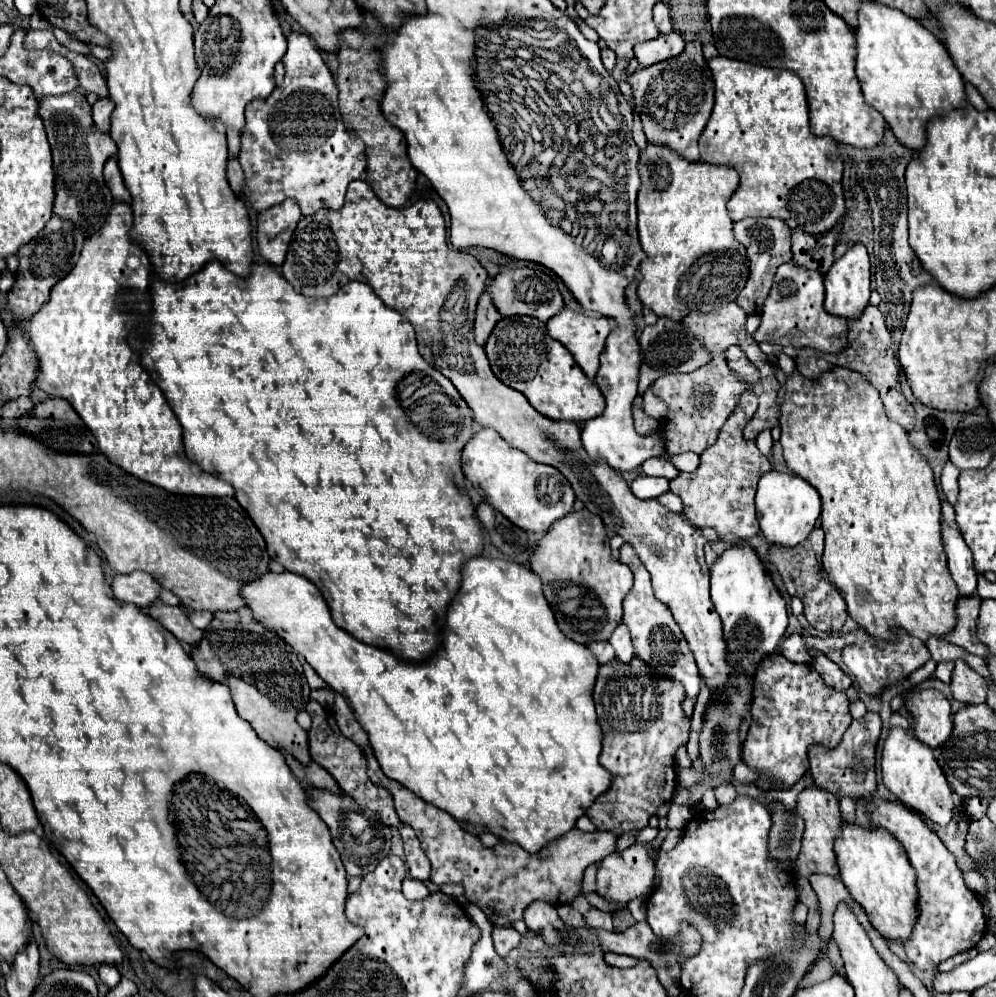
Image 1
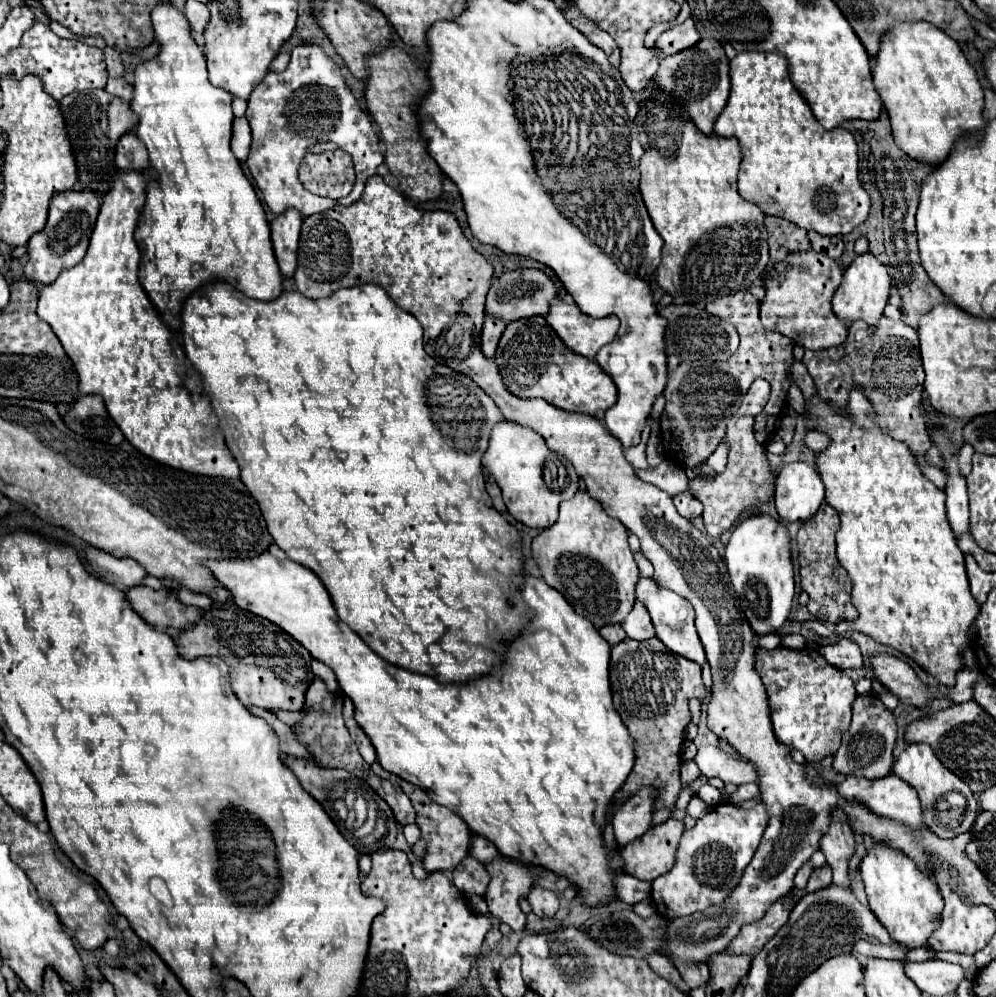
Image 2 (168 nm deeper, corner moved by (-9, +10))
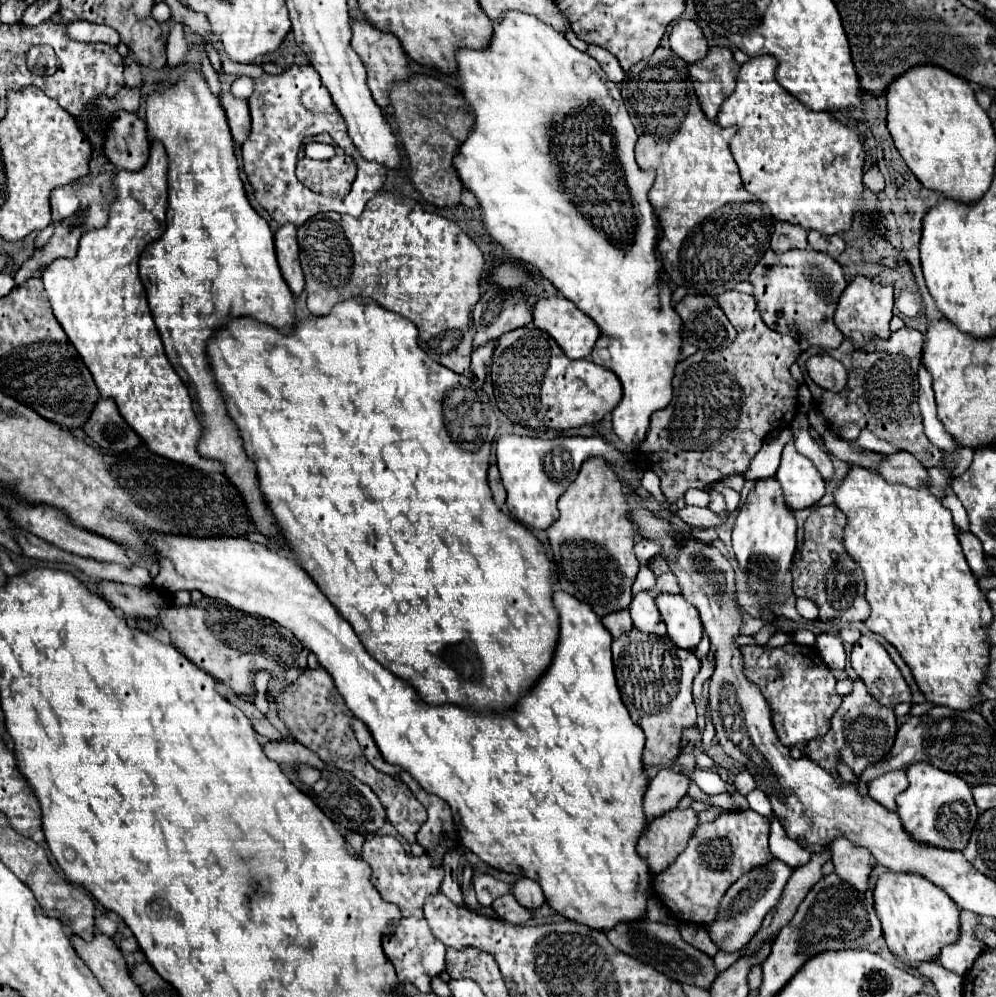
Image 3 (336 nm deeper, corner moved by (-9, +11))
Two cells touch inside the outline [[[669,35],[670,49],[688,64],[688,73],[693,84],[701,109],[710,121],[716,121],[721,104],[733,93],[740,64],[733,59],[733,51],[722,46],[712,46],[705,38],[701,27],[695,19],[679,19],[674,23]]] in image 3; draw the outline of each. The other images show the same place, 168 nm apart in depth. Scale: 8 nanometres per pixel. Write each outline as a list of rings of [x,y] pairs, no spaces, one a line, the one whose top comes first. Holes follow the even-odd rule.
[[[679,19],[669,35],[670,49],[687,64],[705,59],[711,47],[695,19]]]
[[[712,46],[698,63],[688,64],[688,73],[701,109],[710,121],[716,121],[721,104],[733,93],[740,64],[733,59],[733,51]]]

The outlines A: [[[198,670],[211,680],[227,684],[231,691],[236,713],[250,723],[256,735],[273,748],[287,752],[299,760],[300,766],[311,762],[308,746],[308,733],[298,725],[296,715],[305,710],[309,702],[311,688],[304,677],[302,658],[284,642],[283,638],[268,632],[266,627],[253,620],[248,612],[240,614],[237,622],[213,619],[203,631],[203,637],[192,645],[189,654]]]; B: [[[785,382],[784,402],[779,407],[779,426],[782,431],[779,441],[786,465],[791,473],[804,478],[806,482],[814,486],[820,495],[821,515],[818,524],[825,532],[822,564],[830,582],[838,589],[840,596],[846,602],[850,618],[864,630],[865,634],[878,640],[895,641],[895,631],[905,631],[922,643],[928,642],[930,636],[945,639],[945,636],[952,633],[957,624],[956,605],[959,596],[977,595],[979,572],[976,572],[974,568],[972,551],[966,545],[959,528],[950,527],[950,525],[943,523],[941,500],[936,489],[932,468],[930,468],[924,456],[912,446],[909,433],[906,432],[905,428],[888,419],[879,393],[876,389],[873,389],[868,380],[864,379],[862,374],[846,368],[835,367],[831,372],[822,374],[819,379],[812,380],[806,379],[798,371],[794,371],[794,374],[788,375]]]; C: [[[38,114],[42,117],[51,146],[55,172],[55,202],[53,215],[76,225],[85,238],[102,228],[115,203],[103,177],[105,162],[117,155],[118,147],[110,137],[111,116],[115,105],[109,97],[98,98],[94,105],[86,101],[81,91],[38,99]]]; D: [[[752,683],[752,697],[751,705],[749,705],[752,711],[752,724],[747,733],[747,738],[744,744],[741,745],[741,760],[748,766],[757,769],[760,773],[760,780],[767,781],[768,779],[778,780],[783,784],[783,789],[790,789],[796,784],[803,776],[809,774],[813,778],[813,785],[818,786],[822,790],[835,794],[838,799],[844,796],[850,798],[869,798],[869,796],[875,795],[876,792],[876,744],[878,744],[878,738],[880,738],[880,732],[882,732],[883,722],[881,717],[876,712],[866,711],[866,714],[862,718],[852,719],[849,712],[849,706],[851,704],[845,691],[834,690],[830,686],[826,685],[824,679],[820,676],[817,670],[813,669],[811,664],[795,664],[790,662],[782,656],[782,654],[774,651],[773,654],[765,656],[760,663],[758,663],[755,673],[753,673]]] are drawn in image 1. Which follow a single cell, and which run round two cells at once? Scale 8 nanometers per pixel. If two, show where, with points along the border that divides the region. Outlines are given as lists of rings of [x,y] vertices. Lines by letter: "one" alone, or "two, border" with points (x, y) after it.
A: one
B: two, border (942, 522), (940, 524), (941, 544), (949, 572), (955, 581), (959, 595)
C: two, border (92, 105), (92, 121), (100, 129), (108, 132)
D: two, border (852, 719), (836, 746), (829, 748), (824, 745), (814, 744), (808, 750), (808, 773)

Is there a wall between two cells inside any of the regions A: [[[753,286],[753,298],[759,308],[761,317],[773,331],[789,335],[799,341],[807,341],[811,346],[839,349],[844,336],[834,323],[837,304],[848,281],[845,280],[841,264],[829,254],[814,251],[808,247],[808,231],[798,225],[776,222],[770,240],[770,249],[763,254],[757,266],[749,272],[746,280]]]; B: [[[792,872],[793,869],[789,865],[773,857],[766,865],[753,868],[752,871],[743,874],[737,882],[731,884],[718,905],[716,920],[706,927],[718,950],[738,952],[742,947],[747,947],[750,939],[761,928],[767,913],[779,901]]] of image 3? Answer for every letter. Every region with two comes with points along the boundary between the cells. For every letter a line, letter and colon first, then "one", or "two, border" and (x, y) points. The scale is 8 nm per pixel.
A: two, border (807, 247), (801, 249), (791, 248), (782, 252), (770, 249)
B: one

